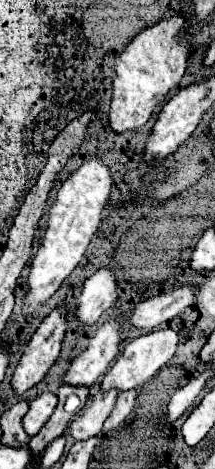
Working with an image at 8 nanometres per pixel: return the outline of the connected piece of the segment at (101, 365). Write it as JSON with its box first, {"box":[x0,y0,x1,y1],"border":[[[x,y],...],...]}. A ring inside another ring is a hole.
{"box":[62,319,120,387],"border":[[[110,319],[108,323],[100,325],[94,337],[90,337],[88,349],[70,363],[62,383],[72,387],[92,387],[98,381],[98,377],[106,373],[106,369],[120,351],[118,329],[118,319]]]}

